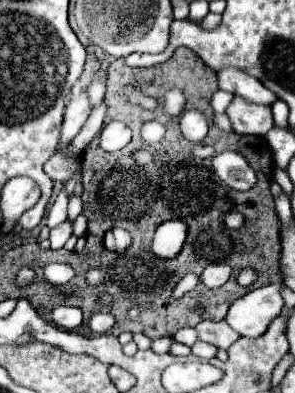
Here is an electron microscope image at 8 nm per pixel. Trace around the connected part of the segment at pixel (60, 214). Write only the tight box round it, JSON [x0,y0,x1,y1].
[47,188,67,230]

